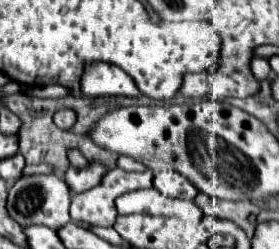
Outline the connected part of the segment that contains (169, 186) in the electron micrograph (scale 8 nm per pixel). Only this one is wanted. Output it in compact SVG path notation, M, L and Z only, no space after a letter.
M160 171L154 175L154 189L168 197L182 197L182 199L194 199L198 189L184 179L176 171Z

